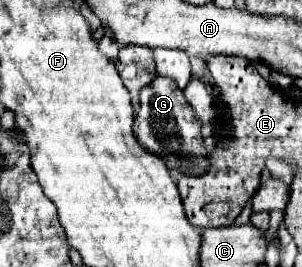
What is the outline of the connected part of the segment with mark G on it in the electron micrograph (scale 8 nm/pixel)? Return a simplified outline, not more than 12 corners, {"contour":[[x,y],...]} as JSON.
{"contour":[[176,81],[140,91],[138,143],[160,157],[196,159],[210,149]]}

